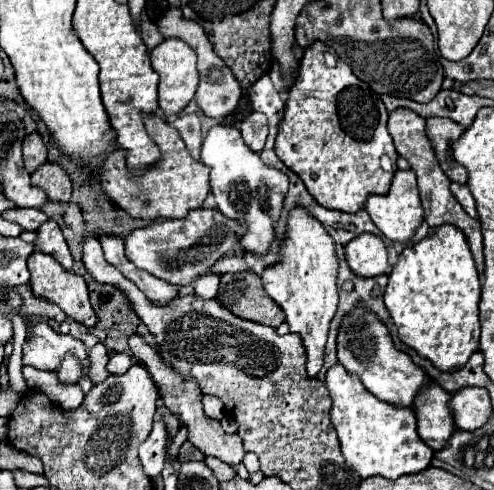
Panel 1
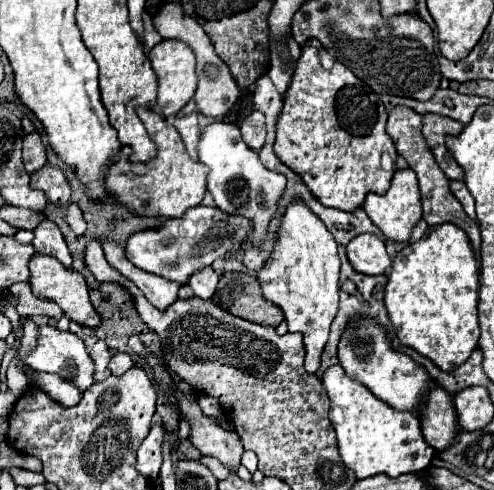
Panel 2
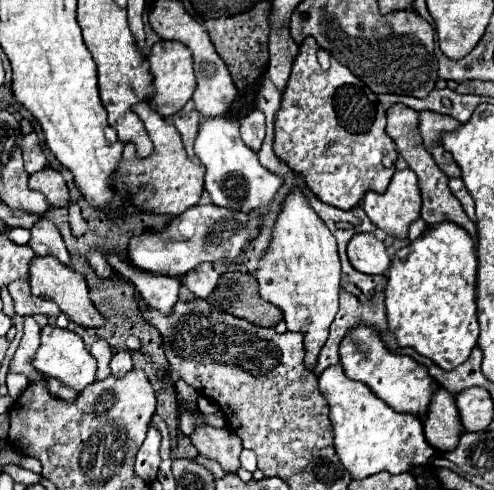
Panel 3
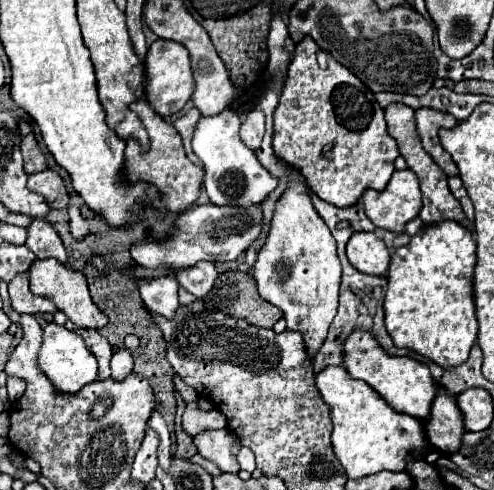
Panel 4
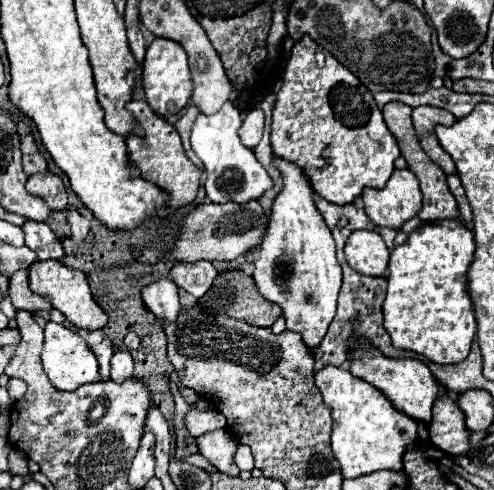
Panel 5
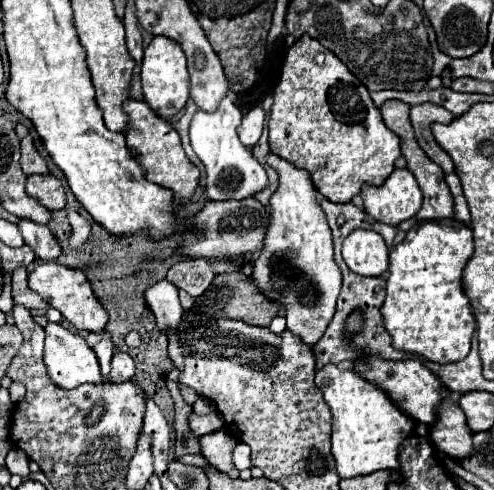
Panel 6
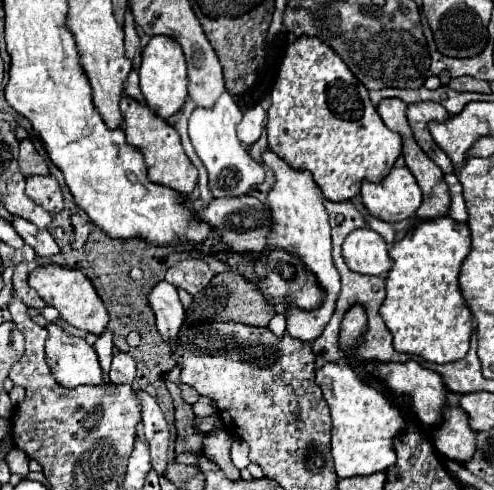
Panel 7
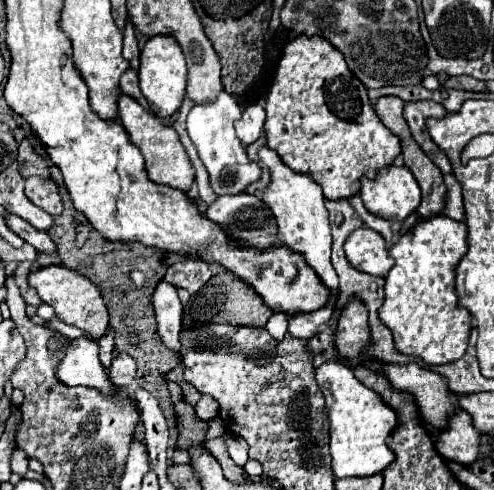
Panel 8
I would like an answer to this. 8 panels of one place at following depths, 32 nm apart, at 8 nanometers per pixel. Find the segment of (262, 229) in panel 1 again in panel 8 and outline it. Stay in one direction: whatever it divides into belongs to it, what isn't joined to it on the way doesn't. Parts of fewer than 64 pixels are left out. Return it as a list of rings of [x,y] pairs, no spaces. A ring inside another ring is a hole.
[[[222,90],[218,94],[218,98],[212,100],[212,104],[194,104],[186,118],[188,136],[194,142],[198,156],[210,174],[210,184],[218,196],[240,194],[246,190],[246,186],[250,182],[258,180],[262,174],[260,166],[246,156],[242,142],[234,134],[234,122],[240,118],[240,114],[242,114],[242,110],[240,110],[238,102]]]

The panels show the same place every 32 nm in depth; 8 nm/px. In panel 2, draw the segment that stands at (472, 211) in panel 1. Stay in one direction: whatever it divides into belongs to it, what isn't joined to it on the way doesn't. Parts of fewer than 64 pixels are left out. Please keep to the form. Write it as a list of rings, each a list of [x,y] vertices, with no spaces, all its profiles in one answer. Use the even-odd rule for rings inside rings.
[[[452,180],[450,182],[450,190],[452,190],[452,194],[460,200],[460,204],[462,204],[462,208],[464,208],[464,212],[472,218],[472,220],[476,220],[476,212],[474,212],[474,200],[472,200],[472,194],[468,192],[468,188],[466,188],[466,184],[462,182],[462,180]]]

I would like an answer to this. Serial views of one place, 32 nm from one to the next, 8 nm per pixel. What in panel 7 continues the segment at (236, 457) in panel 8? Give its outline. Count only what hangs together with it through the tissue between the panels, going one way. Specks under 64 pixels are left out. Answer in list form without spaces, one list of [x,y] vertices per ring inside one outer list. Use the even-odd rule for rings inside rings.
[[[234,440],[232,448],[230,448],[230,456],[236,468],[246,468],[248,466],[248,444],[244,444],[244,440]]]

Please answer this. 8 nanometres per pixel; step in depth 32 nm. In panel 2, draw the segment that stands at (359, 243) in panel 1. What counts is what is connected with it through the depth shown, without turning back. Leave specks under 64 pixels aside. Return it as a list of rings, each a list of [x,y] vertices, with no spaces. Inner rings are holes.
[[[358,234],[346,246],[348,260],[356,272],[376,276],[386,274],[390,268],[390,256],[384,242],[376,234]]]

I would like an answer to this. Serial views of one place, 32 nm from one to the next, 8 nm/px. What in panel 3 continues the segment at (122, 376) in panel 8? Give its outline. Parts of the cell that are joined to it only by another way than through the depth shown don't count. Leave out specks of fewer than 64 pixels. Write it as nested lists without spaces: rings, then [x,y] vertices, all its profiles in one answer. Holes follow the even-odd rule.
[[[128,350],[116,352],[116,354],[112,356],[110,368],[112,368],[112,376],[114,376],[114,378],[126,376],[126,374],[132,370],[132,356],[130,356],[130,352],[128,352]]]

